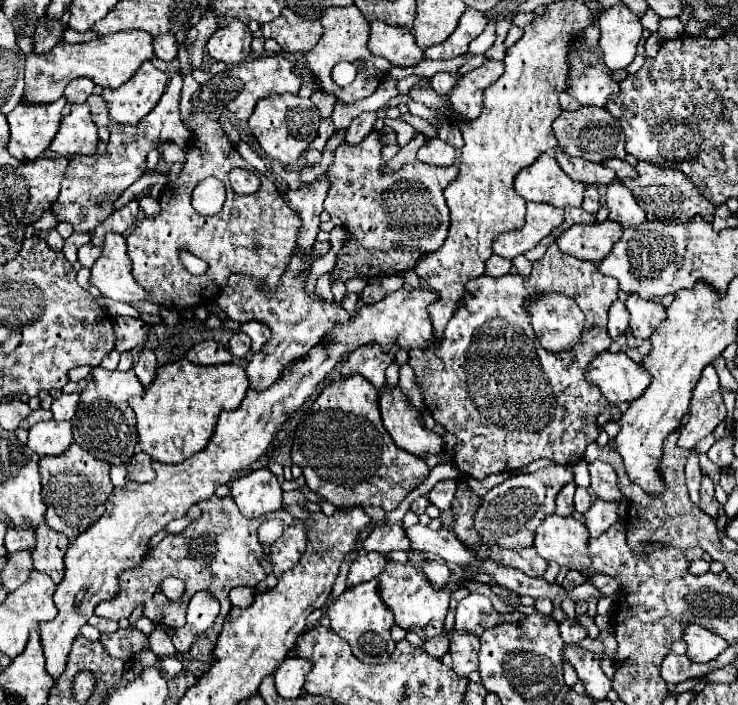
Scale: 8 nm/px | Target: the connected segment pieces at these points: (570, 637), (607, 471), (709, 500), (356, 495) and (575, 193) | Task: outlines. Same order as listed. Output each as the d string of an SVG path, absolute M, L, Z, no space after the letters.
M566 619L564 623L560 623L560 635L564 643L578 643L588 637L588 631L576 619Z
M594 461L588 467L590 467L590 481L592 481L590 489L592 489L592 493L602 501L618 501L622 511L624 511L626 503L622 501L622 493L618 489L614 469L602 461Z
M704 475L702 477L702 489L700 489L700 509L710 515L712 519L718 519L718 511L720 511L720 505L714 497L714 483Z
M362 375L330 383L302 415L292 445L292 463L304 469L306 487L332 505L378 505L384 511L396 509L430 473L424 459L394 445L382 425L378 389Z
M544 153L530 167L514 177L514 189L526 201L548 203L554 207L580 207L586 185L572 181L552 153Z

